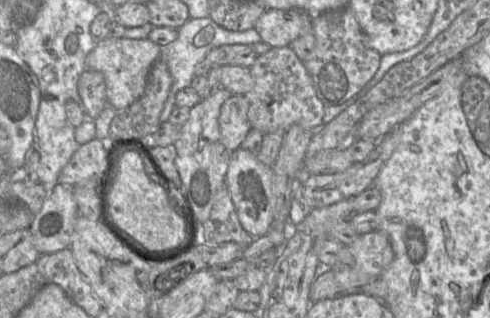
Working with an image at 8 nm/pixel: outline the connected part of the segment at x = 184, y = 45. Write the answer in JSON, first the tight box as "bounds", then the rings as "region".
{"bounds":[160,16,262,123],"region":[[[209,16],[206,18],[189,18],[187,22],[178,29],[178,37],[170,44],[162,47],[160,58],[162,58],[171,73],[172,86],[169,96],[164,104],[163,110],[160,114],[160,123],[168,121],[169,116],[175,105],[176,94],[183,88],[190,86],[193,77],[195,76],[194,70],[196,65],[202,61],[207,53],[215,47],[229,44],[243,44],[252,45],[261,42],[262,39],[256,29],[253,27],[246,31],[230,31],[215,23]]]}

